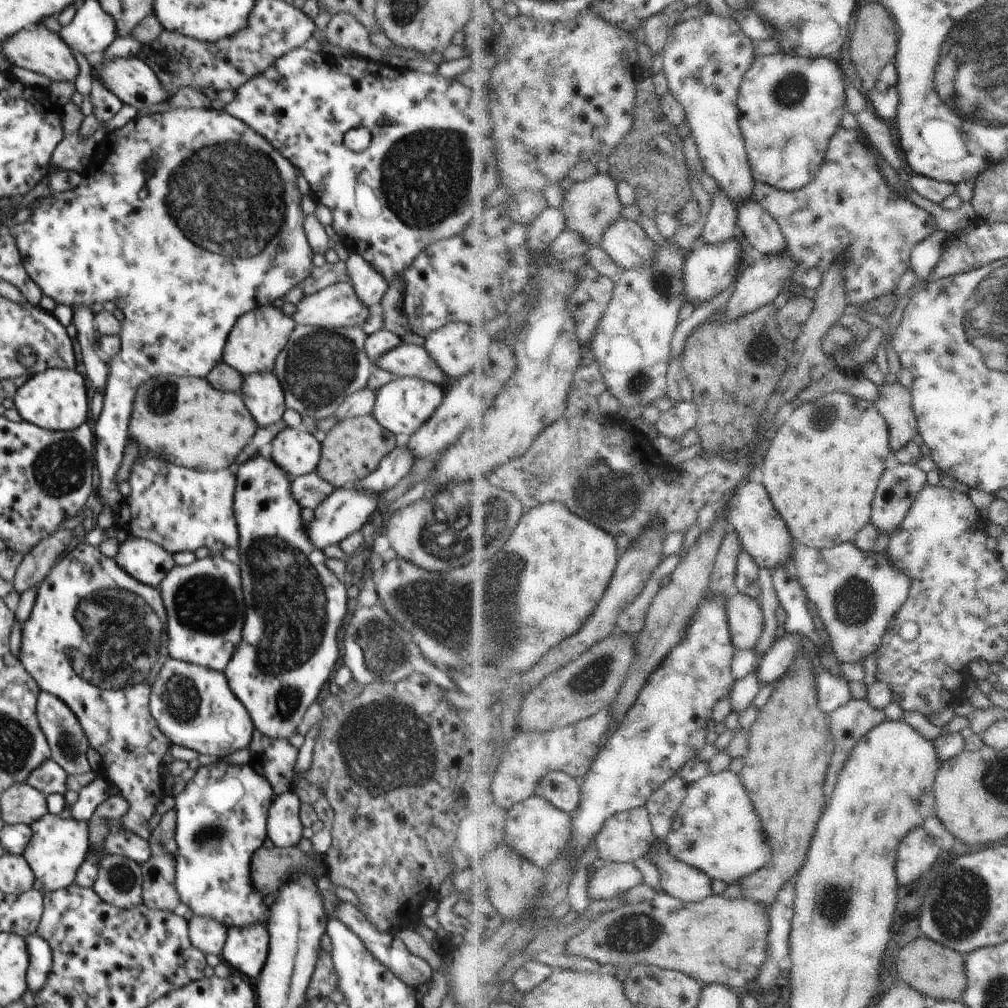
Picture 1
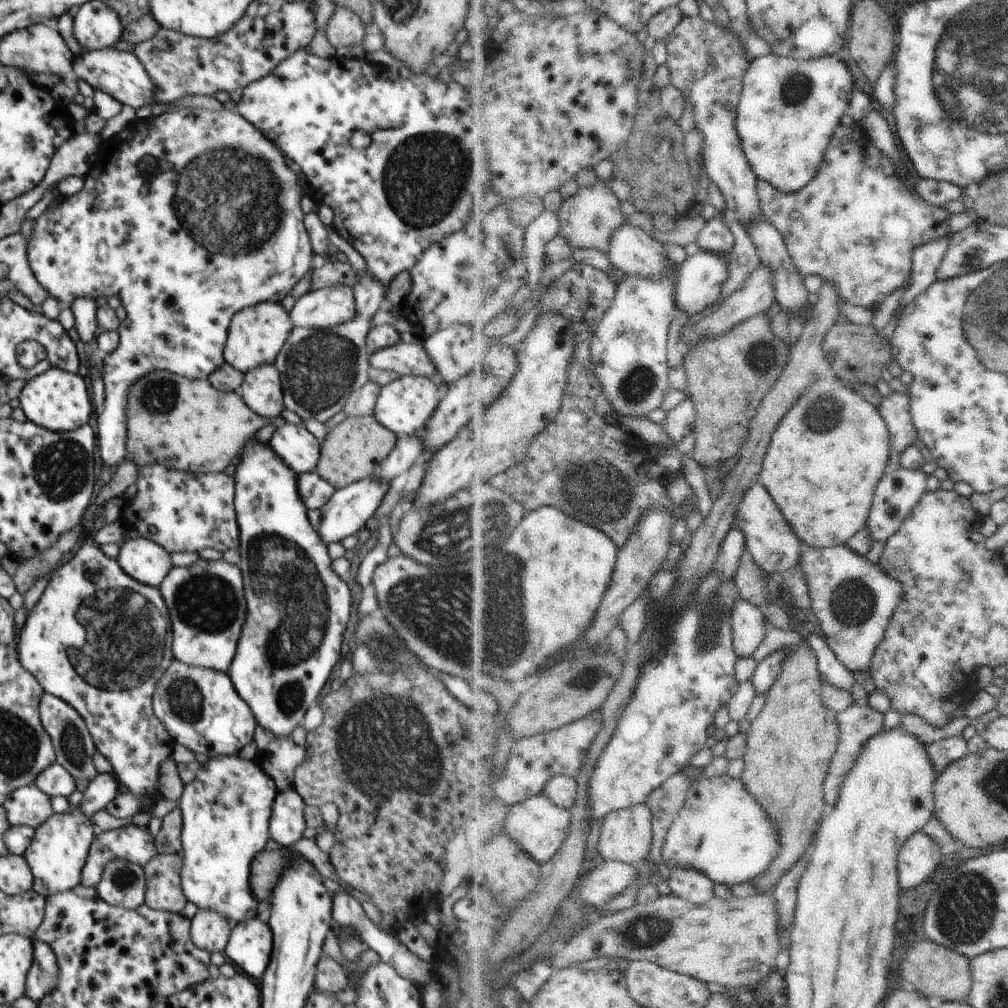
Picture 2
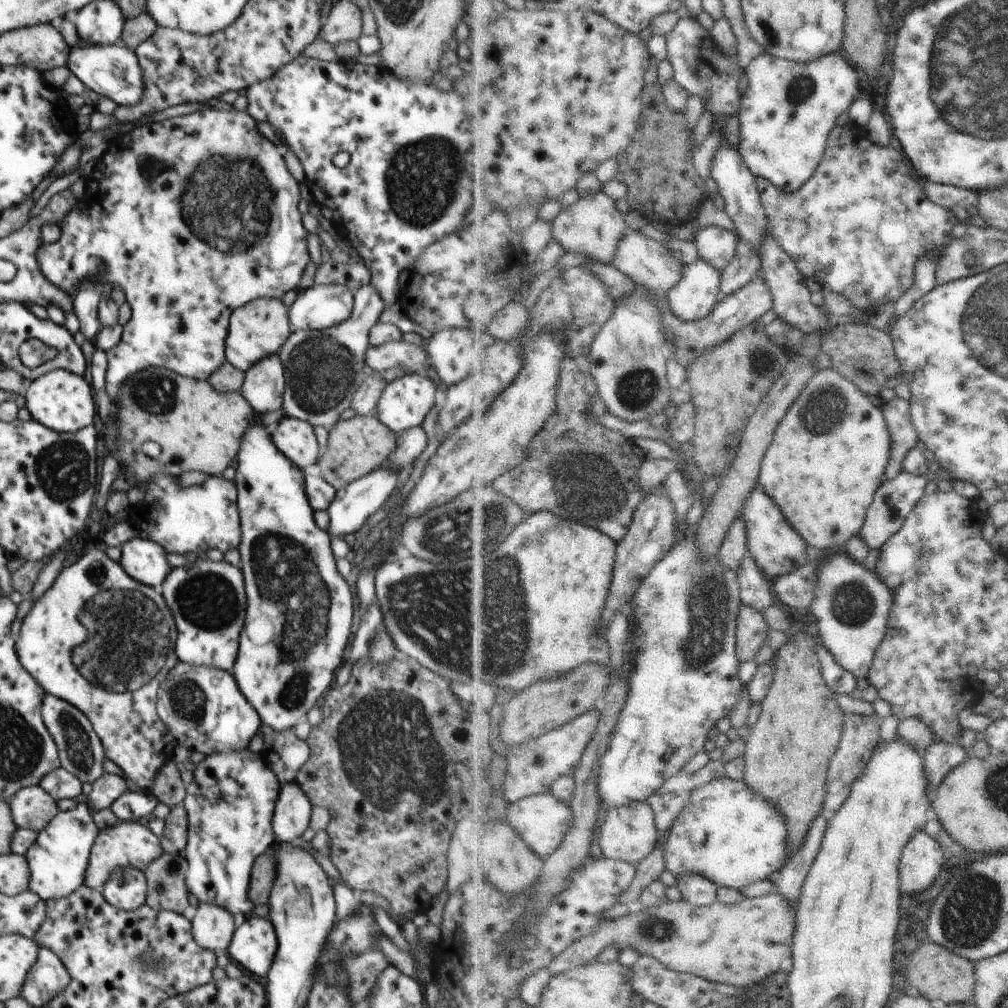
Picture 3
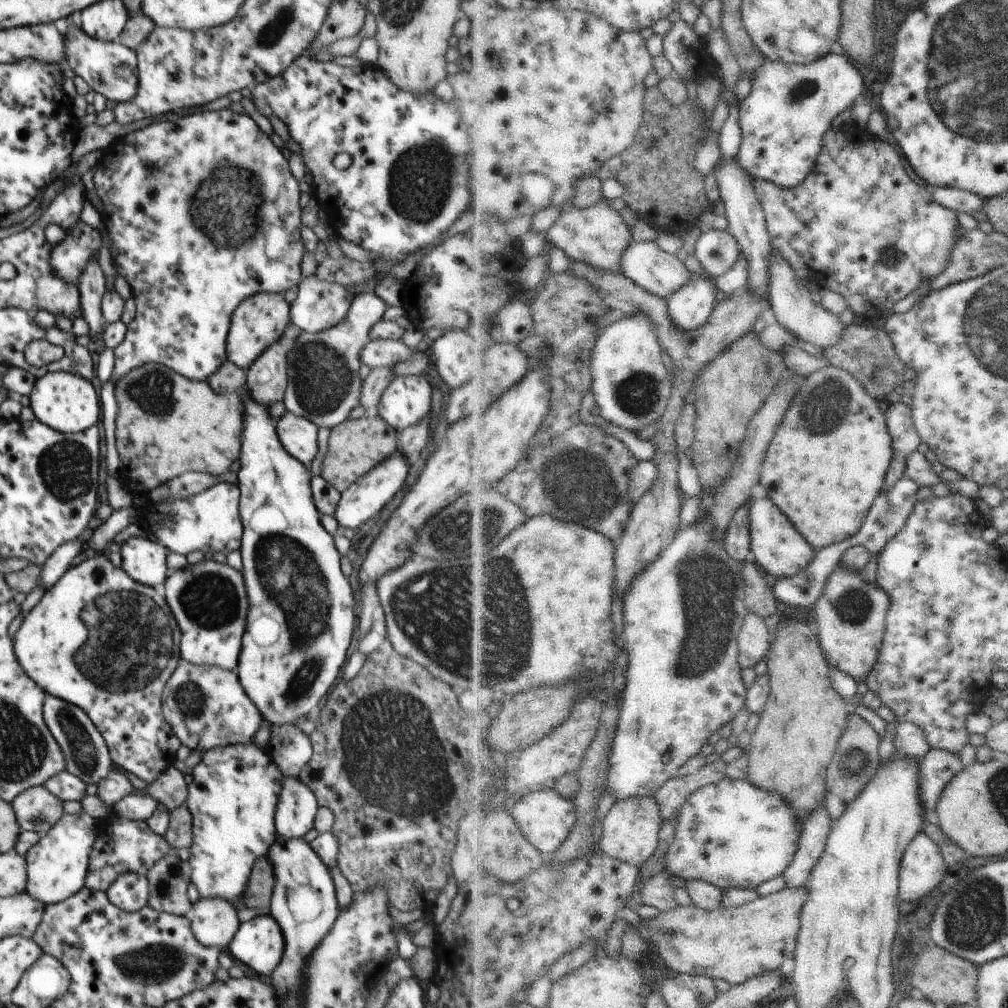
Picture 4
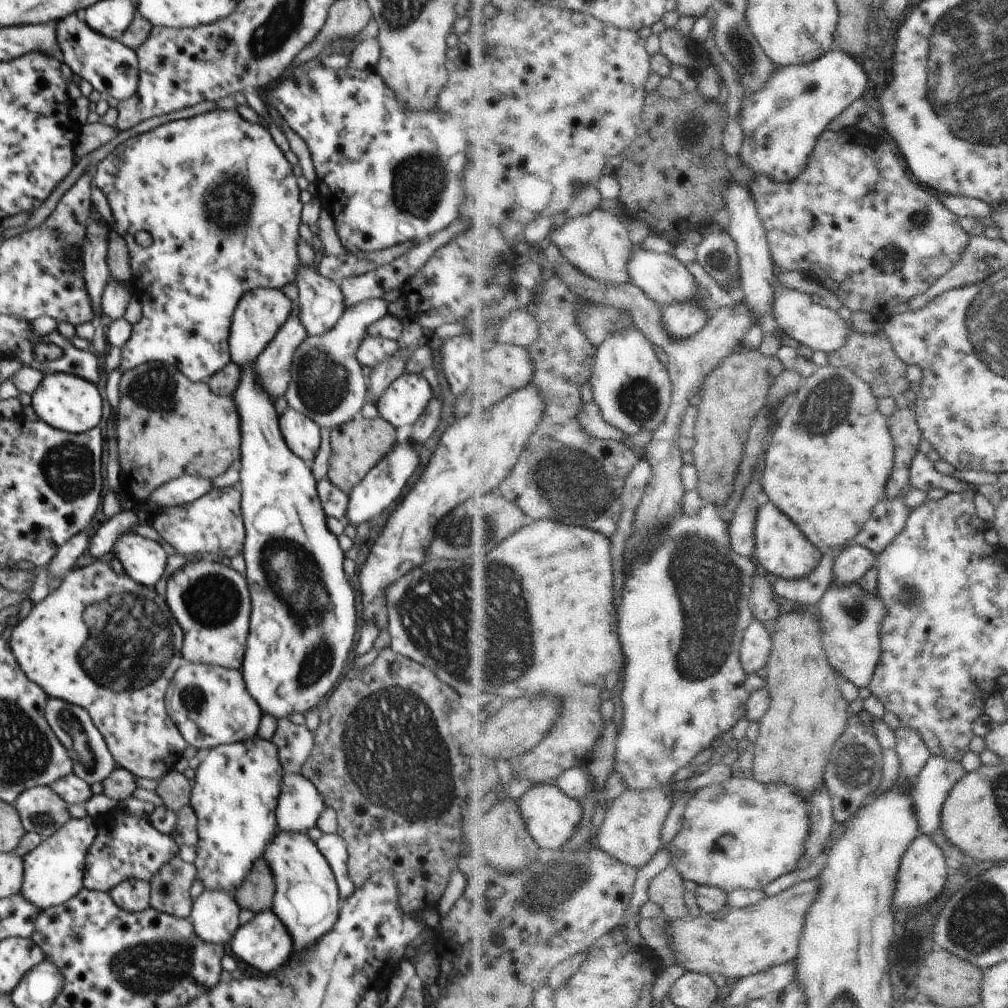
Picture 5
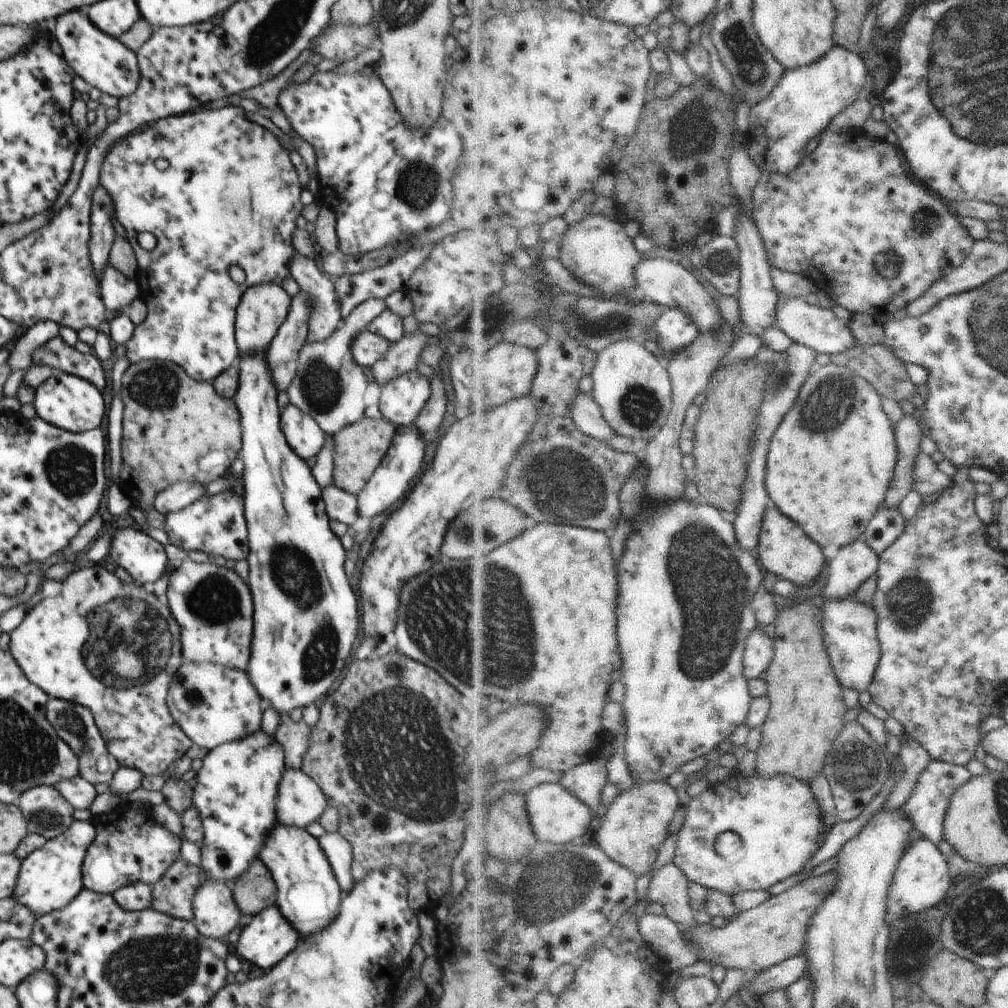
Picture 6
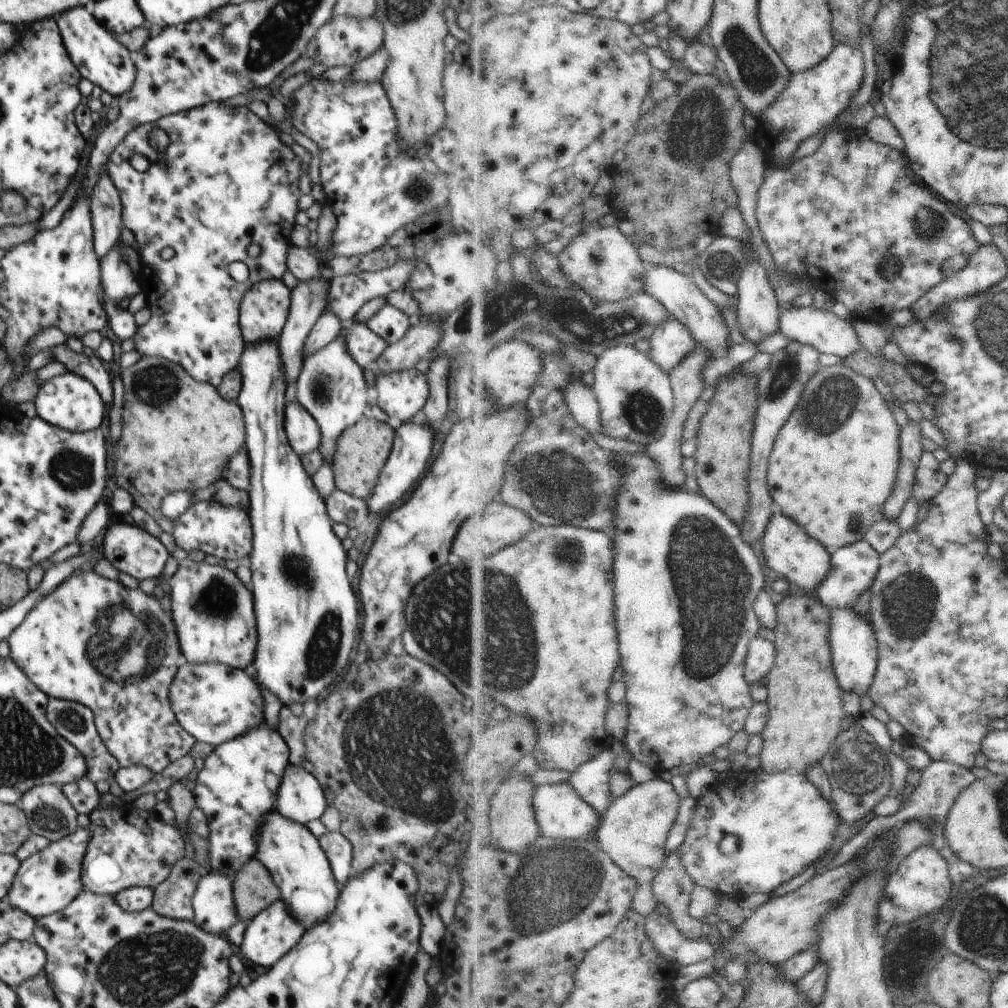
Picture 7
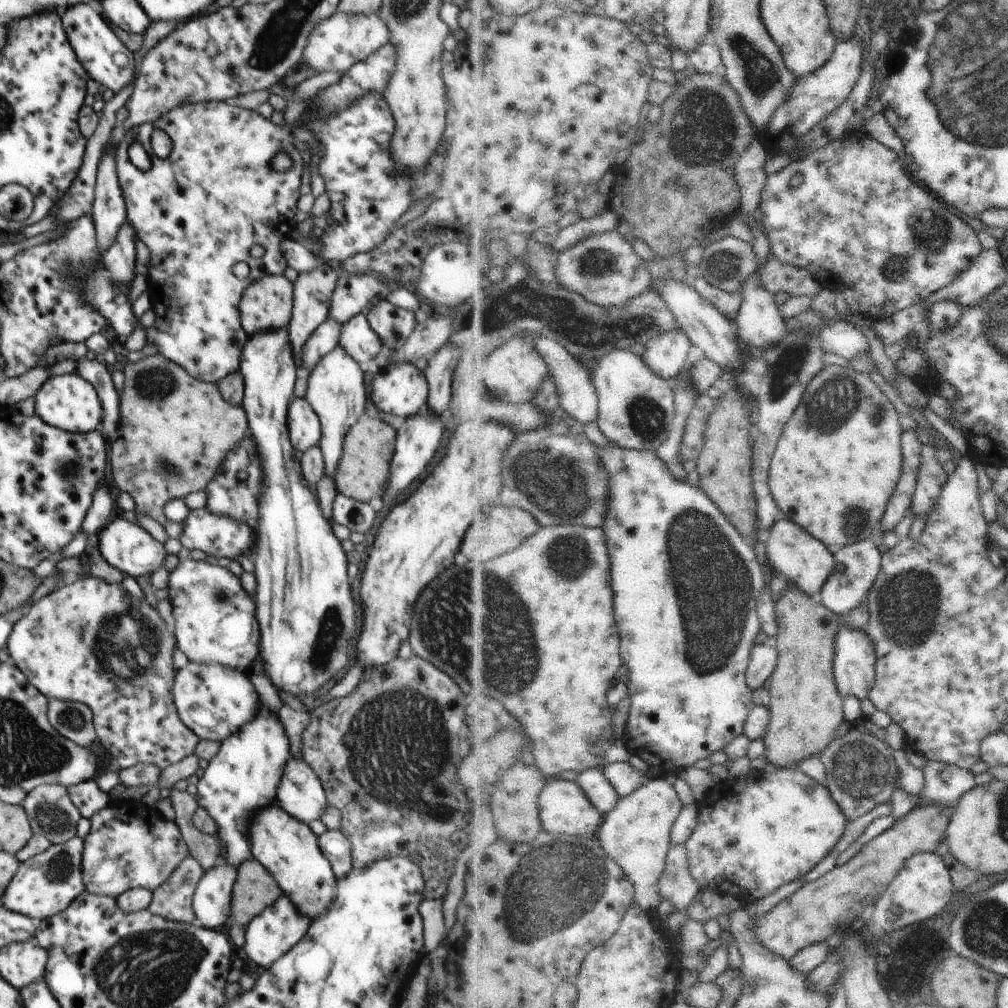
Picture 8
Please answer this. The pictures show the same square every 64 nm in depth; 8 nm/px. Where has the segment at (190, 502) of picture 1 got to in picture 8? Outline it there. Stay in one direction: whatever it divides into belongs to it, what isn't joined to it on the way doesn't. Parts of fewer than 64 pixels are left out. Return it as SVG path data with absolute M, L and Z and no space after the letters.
M206 506L198 510L190 510L186 520L180 524L182 524L182 536L178 540L182 546L190 551L201 550L211 560L227 558L234 562L234 559L244 555L245 551L253 551L255 546L255 530L252 530L248 524L234 520L232 516L222 516L222 514L218 516L216 512L208 512Z

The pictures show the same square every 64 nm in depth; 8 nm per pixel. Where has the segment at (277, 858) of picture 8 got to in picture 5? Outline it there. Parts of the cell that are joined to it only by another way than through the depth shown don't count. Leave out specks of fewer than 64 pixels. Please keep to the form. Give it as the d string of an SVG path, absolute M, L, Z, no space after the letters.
M278 830L264 849L264 860L269 864L275 880L271 909L284 923L293 940L293 954L311 947L332 930L338 920L342 898L328 861L308 833Z

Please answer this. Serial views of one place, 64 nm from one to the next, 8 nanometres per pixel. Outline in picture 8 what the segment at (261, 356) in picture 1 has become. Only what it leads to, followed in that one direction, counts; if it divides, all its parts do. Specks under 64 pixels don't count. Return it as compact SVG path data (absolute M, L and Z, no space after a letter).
M284 275L262 276L242 294L241 326L248 336L284 328L290 323L292 306L293 283Z

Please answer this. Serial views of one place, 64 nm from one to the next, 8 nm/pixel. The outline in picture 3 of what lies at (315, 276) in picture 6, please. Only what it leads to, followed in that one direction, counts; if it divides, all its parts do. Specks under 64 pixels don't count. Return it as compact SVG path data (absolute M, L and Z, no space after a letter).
M315 282L312 286L298 292L296 300L289 306L290 324L294 330L323 331L335 327L351 315L353 302L353 292L346 285L340 283L322 285Z

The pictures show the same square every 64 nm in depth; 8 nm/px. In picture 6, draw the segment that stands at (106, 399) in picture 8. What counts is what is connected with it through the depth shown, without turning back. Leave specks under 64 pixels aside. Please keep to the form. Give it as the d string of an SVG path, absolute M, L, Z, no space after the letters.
M59 336L34 352L32 365L48 365L57 371L79 376L103 393L106 388L106 374L100 362L93 351L80 353Z

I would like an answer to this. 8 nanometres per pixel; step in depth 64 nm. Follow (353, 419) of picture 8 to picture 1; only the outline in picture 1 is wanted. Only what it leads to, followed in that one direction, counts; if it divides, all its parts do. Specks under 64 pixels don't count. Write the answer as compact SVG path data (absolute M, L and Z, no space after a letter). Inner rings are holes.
M352 252L345 263L359 301L370 311L378 310L389 282L360 253ZM295 325L285 348L276 357L273 370L280 381L285 396L285 406L296 410L301 416L314 414L321 419L334 415L347 396L368 386L372 362L365 353L366 339L367 334L360 325L340 327L338 330L321 329L312 325Z

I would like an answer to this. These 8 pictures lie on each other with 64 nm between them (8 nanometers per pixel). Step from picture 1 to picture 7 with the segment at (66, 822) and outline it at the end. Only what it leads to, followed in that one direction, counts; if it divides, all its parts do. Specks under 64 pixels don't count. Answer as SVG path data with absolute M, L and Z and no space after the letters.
M77 826L74 832L70 832L58 841L50 842L42 852L36 852L22 861L6 897L10 905L22 912L28 912L28 915L35 920L67 908L68 904L71 904L72 900L84 890L81 866L88 840L92 835L93 832L88 826Z

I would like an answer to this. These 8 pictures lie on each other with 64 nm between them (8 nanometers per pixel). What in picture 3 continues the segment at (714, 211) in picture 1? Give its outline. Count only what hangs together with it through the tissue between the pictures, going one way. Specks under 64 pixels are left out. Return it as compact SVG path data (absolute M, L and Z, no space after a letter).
M708 226L696 241L699 257L710 261L718 271L725 271L737 257L740 238L736 231Z

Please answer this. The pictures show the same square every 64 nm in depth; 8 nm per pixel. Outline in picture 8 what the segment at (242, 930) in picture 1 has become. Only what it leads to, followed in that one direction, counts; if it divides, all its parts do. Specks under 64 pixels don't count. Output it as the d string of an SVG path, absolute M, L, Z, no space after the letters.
M282 895L275 904L268 906L246 926L246 943L243 946L246 956L258 966L270 968L286 952L289 952L301 939L304 939L311 920L302 916L288 896Z

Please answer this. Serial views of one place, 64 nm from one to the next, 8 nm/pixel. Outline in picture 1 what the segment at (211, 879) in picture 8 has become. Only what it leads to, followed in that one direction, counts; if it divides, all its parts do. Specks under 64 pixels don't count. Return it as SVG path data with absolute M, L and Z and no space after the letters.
M194 915L189 920L191 943L206 954L222 954L227 939L227 926L212 917Z

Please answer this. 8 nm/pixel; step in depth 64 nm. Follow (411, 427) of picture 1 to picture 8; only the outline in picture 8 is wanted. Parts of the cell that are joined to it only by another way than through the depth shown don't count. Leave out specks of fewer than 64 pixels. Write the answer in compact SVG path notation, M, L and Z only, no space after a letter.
M391 364L375 369L372 380L372 401L380 411L408 419L421 413L427 405L429 387L424 372L414 364Z

